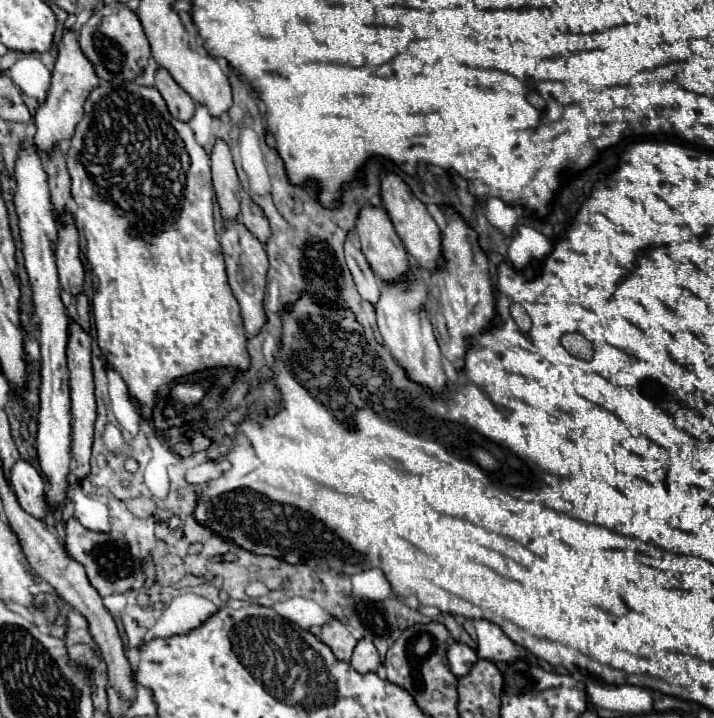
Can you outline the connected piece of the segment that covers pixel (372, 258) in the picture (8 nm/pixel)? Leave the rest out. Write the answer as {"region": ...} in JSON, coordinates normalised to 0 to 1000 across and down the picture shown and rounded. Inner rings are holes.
{"region":[[[510,286],[501,297],[499,305],[499,325],[507,341],[507,352],[513,355],[521,377],[535,389],[535,391],[552,391],[563,383],[574,380],[574,364],[571,352],[560,336],[560,330],[552,322],[552,313],[541,297],[538,288],[524,288],[524,286]]]}

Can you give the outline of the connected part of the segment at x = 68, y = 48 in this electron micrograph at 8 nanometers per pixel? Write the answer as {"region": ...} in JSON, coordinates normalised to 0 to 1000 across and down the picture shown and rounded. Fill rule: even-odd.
{"region":[[[92,40],[84,60],[81,60],[81,79],[78,79],[78,91],[73,99],[73,118],[70,127],[64,132],[64,138],[56,143],[53,155],[50,155],[50,188],[48,188],[48,199],[53,205],[53,210],[70,210],[70,205],[76,199],[92,196],[104,188],[104,177],[106,171],[115,166],[118,160],[118,141],[123,138],[126,127],[132,121],[137,121],[140,110],[132,99],[132,91],[126,88],[126,82],[115,74],[112,60],[109,60],[109,49],[104,40]]]}

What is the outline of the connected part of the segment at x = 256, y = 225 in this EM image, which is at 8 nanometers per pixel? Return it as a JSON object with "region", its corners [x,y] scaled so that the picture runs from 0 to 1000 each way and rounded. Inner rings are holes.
{"region":[[[342,274],[339,277],[339,294],[336,302],[342,308],[342,313],[367,336],[373,338],[378,330],[378,311],[367,294],[367,288],[361,283],[356,283],[353,274]]]}

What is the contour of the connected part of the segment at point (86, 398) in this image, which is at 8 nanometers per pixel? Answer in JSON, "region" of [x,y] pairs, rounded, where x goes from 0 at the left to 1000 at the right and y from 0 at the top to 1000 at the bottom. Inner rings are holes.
{"region":[[[98,447],[95,455],[95,481],[92,481],[95,514],[98,514],[98,539],[101,539],[101,636],[106,642],[104,662],[118,667],[126,659],[126,623],[134,584],[134,558],[132,558],[132,531],[129,531],[129,508],[126,508],[126,467],[106,447]]]}

